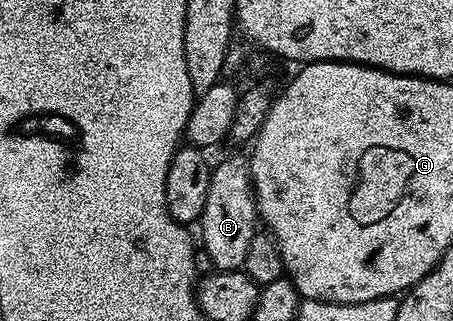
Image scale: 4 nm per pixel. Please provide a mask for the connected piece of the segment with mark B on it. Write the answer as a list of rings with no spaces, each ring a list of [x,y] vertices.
[[[244,158],[242,159],[225,159],[221,164],[214,166],[209,172],[209,188],[207,189],[207,201],[203,205],[203,213],[199,220],[199,228],[201,227],[201,239],[199,235],[199,243],[205,246],[205,255],[214,264],[212,265],[218,271],[236,271],[243,268],[243,257],[247,257],[247,245],[251,245],[251,237],[258,230],[259,216],[257,214],[257,200],[253,194],[253,181],[249,174],[249,164]]]

